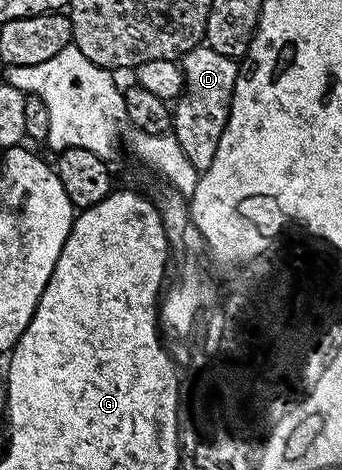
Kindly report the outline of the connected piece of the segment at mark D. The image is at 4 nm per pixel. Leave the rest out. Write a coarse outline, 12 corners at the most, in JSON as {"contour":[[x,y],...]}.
{"contour":[[207,44],[179,63],[174,133],[186,160],[214,164],[238,62]]}

